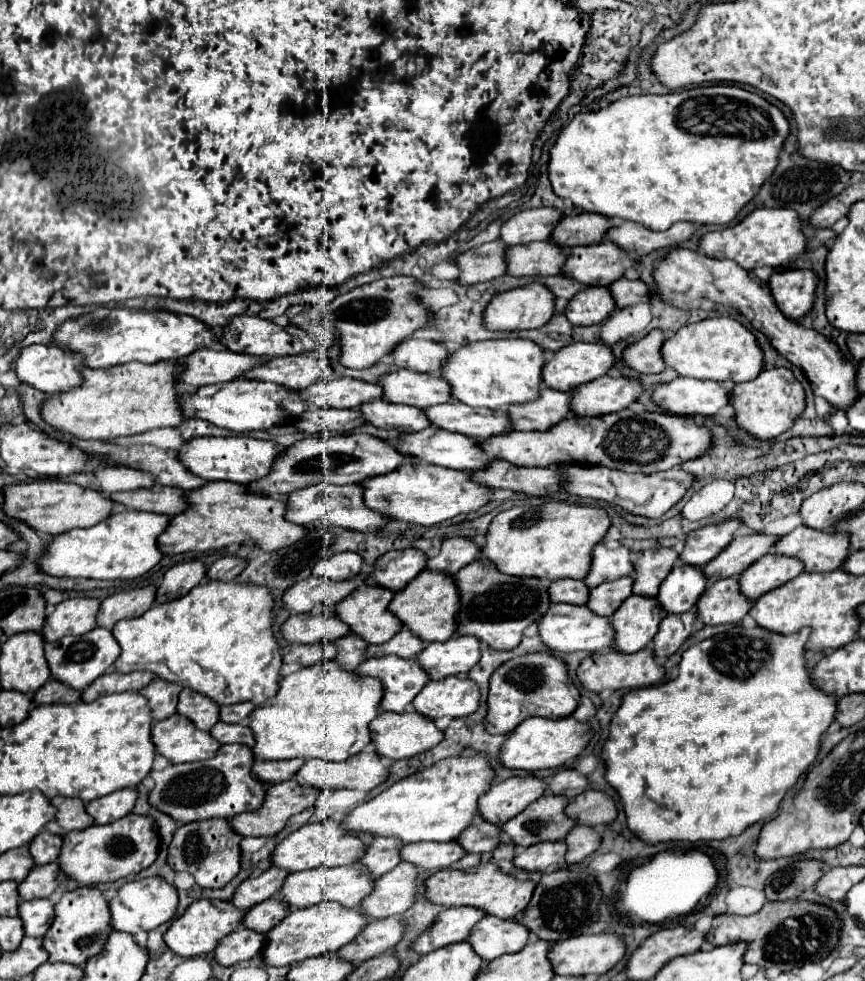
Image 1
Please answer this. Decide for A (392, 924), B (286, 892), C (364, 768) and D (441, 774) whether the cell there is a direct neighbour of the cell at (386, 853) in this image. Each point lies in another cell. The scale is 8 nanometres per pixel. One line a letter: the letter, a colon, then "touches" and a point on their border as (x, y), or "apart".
A: apart
B: touches (365, 870)
C: apart
D: touches (389, 838)

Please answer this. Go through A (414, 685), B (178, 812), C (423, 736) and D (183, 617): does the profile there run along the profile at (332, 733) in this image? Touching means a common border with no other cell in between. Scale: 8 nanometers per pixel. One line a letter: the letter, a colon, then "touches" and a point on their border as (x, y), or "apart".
A: touches (377, 680)
B: touches (252, 754)
C: touches (369, 725)
D: touches (272, 694)

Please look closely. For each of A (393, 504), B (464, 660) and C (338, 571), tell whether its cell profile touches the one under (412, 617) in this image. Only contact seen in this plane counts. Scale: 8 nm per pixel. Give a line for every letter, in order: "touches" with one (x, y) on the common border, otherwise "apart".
A: apart
B: touches (440, 641)
C: apart

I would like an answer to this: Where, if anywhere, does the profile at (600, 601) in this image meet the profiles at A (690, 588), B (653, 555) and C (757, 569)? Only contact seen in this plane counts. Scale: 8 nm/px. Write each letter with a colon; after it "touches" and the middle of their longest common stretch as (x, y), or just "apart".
A: apart
B: touches (632, 584)
C: apart

